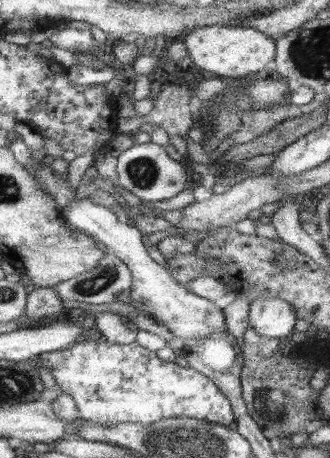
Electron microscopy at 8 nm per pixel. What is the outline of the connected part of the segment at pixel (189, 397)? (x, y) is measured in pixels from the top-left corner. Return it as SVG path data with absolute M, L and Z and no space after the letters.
M106 339L88 340L68 349L43 353L40 358L51 369L60 391L76 400L81 419L98 425L152 425L170 418L204 419L226 426L234 421L228 396L212 379L192 368L162 361L155 351L141 347L137 342L120 345Z

